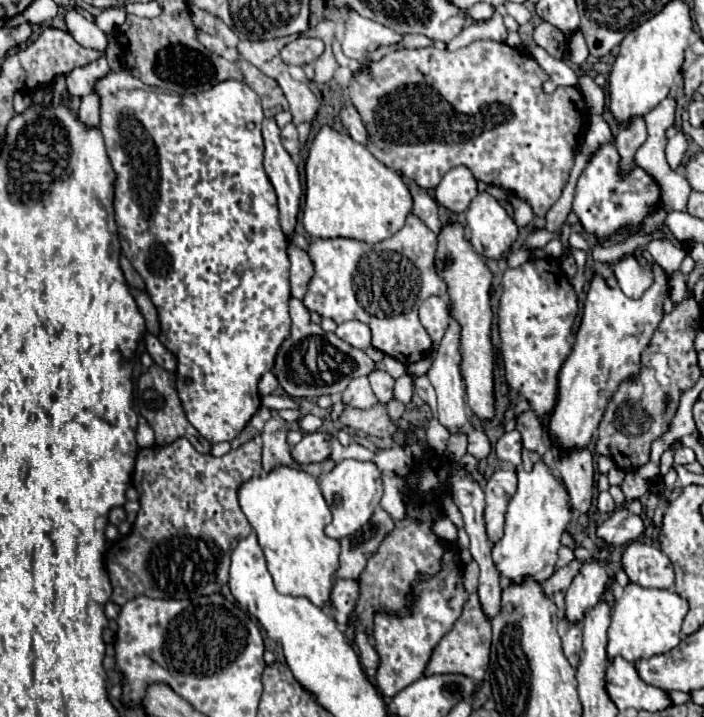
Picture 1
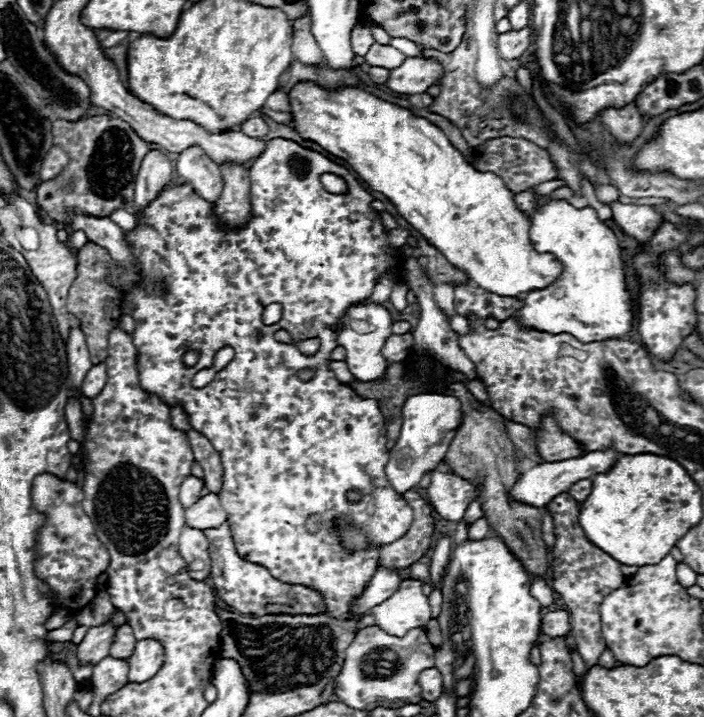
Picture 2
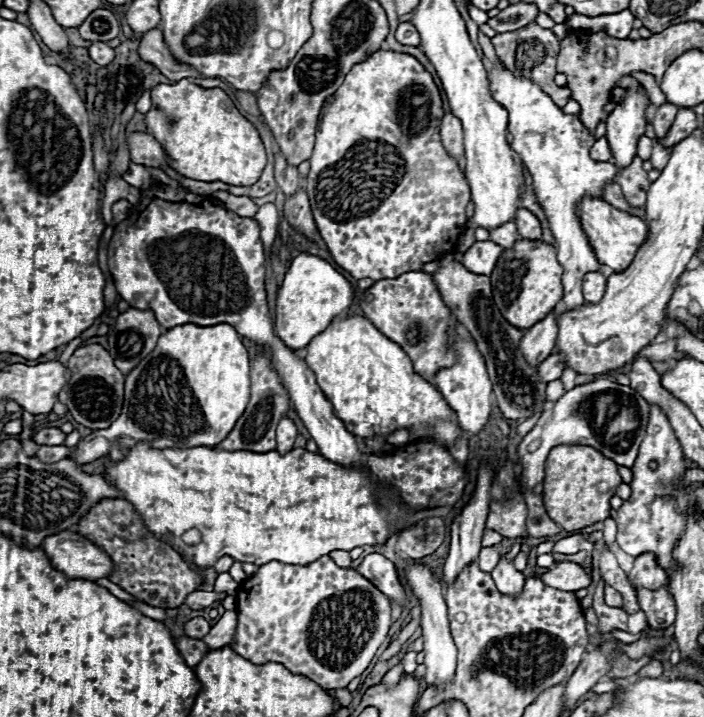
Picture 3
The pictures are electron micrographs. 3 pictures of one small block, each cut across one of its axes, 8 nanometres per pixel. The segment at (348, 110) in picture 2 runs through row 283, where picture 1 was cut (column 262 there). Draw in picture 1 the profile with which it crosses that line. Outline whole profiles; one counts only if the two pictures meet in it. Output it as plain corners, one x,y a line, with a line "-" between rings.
280,464
266,476
242,482
238,488
238,500
258,536
276,590
282,594
306,596
316,606
326,606
334,584
332,574
338,568
340,544
324,534
332,514
320,492
318,480
302,468

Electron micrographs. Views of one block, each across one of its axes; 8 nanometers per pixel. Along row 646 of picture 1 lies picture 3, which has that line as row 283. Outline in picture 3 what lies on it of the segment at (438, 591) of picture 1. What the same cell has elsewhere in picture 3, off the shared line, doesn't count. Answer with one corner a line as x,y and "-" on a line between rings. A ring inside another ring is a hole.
406,272
398,278
378,280
360,296
360,308
364,316
390,340
400,344
414,362
414,370
434,384
434,374
440,368
452,366
456,354
448,348
448,328
456,324
452,310
442,302
442,296
426,272
-
446,322
446,324
440,324

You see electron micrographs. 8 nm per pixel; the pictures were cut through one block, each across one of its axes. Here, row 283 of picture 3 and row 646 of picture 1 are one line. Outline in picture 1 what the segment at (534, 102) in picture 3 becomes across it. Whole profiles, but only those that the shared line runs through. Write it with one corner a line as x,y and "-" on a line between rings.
578,624
570,626
570,630
562,636
562,650
566,660
572,668
578,668
580,664
580,650
582,650
582,628

